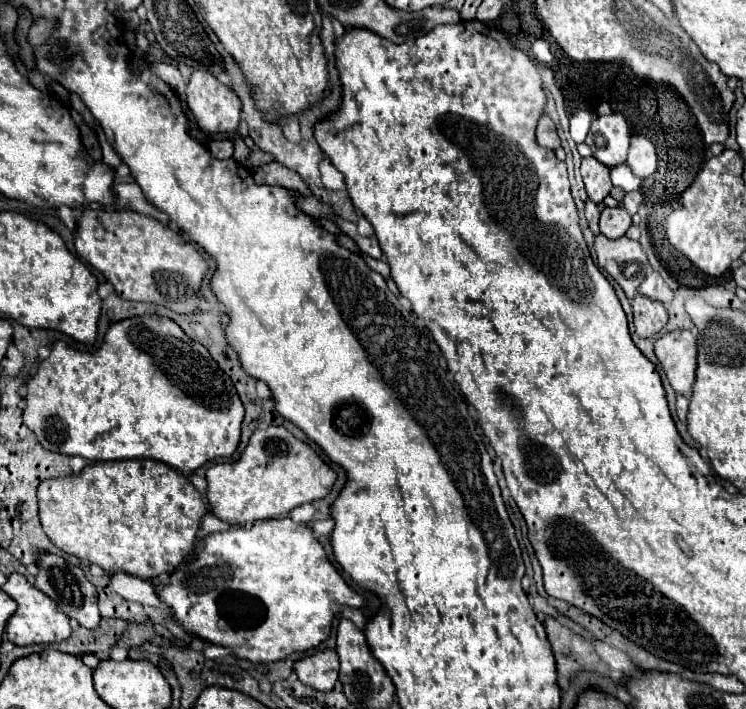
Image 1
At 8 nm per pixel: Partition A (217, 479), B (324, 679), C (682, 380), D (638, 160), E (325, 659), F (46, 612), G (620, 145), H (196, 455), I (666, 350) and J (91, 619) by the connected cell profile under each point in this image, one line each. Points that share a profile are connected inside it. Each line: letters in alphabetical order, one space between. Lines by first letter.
A
B E
C I
D
F
G
H
J

